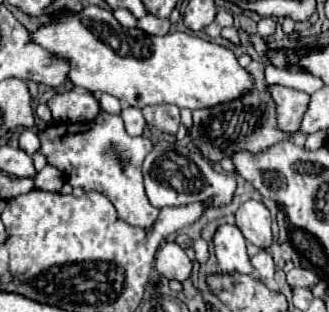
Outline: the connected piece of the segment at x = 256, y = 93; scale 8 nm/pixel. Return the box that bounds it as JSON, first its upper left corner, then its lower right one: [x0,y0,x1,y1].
[189,88,291,162]

